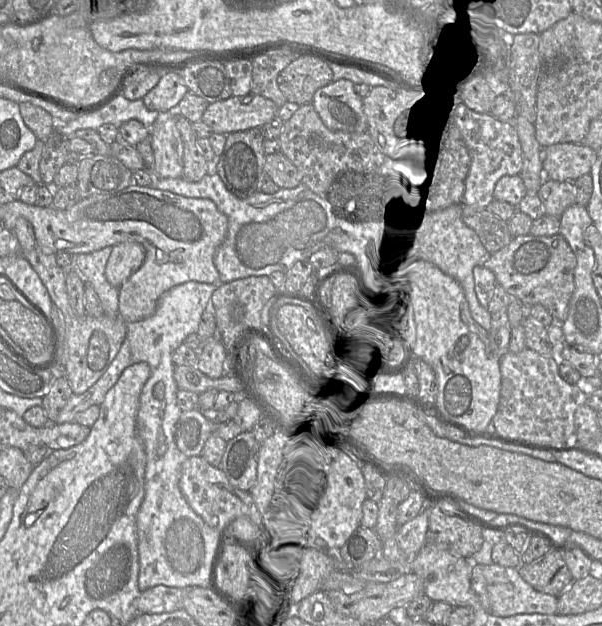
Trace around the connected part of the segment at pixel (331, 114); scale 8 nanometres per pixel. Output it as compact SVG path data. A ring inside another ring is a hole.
M346 79L333 81L318 89L312 105L324 125L332 131L365 133L368 131L363 99L355 92L355 84Z

